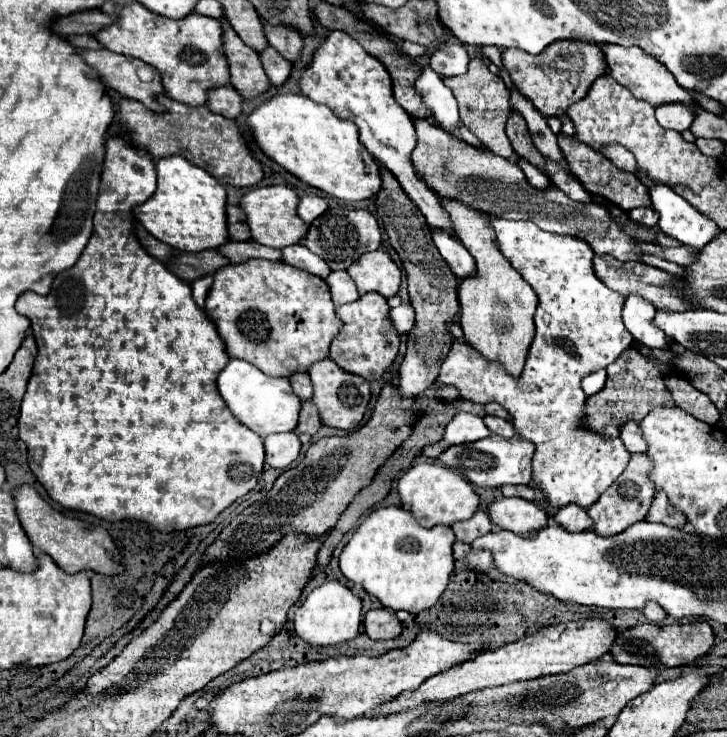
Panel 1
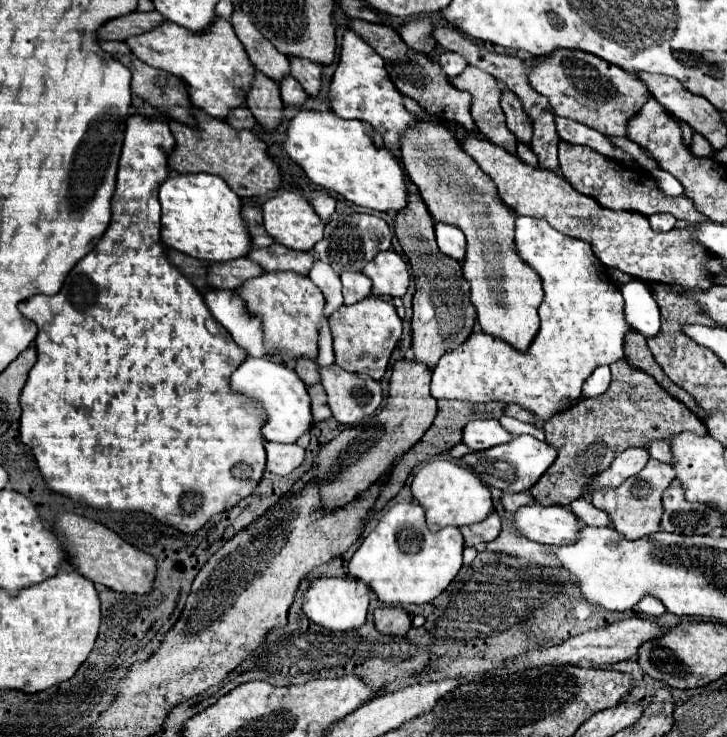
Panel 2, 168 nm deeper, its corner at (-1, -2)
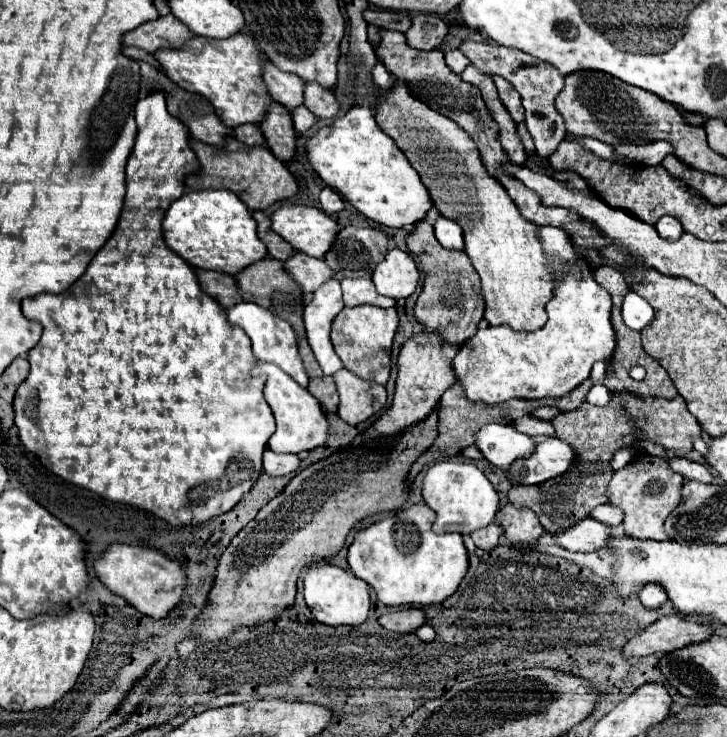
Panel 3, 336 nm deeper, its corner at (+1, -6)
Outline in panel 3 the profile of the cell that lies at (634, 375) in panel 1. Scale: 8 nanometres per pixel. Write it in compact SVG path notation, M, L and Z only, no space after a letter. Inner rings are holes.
M613 393L613 399L607 407L581 403L579 409L557 415L553 419L553 425L555 435L575 447L577 463L565 475L555 477L547 483L535 487L513 485L509 489L509 503L535 511L543 529L547 533L551 531L551 535L577 525L579 521L589 517L597 505L609 503L607 485L613 477L609 461L617 449L629 447L635 441L655 441L665 449L689 453L693 451L693 437L701 435L698 421L689 413L685 400L680 395L673 400L666 400L635 397L631 393Z

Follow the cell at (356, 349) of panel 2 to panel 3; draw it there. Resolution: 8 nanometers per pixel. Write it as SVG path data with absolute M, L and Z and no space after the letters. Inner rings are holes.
M357 305L345 307L333 321L331 341L335 351L339 353L345 369L359 375L361 379L369 379L385 385L391 373L391 345L397 331L397 311L395 309L379 309L375 305Z

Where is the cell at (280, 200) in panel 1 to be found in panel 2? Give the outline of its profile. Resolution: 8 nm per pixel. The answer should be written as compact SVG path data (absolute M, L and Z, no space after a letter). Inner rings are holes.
M283 191L283 193L267 199L261 209L263 209L263 225L269 233L269 237L275 239L275 243L281 243L281 245L285 245L289 249L297 249L297 251L309 251L317 241L321 241L325 221L317 219L313 207L301 195Z

